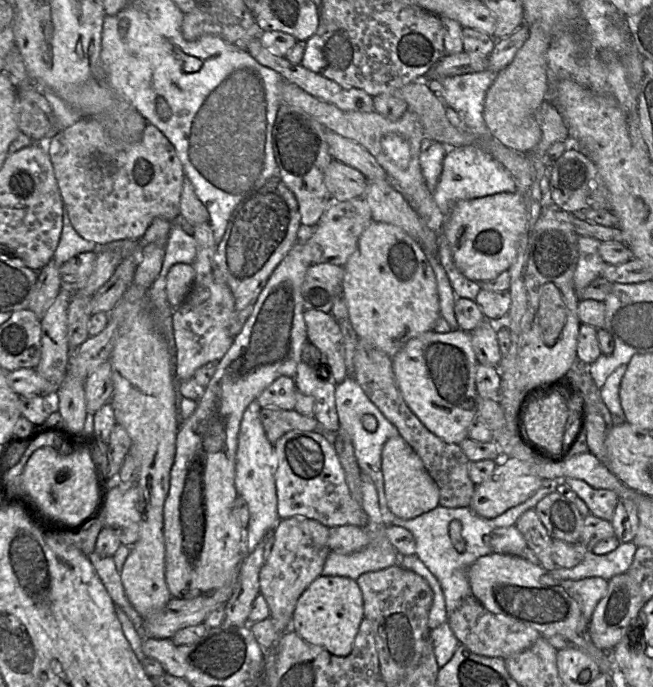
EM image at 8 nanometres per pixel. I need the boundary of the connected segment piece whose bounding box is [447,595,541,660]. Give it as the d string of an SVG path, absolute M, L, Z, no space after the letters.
M474 596L466 597L458 608L448 615L447 620L459 643L471 652L485 657L503 660L529 648L541 635L534 629L508 619L500 619L487 610Z

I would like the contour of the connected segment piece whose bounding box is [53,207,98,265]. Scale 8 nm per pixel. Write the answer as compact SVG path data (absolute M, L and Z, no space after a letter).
M64 207L62 233L53 260L57 264L62 265L78 254L92 251L96 252L97 248L98 245L96 243L82 238L76 232Z

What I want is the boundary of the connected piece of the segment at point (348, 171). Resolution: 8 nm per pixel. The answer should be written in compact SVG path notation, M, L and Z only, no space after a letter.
M333 159L325 170L325 184L332 198L346 201L363 197L368 179L358 169Z

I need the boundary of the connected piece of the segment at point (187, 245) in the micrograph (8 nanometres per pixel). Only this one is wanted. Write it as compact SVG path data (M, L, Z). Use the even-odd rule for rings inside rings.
M172 223L170 233L166 240L165 256L162 267L168 267L167 274L170 268L177 263L192 264L195 260L197 252L196 241L193 236L185 233L179 223Z

